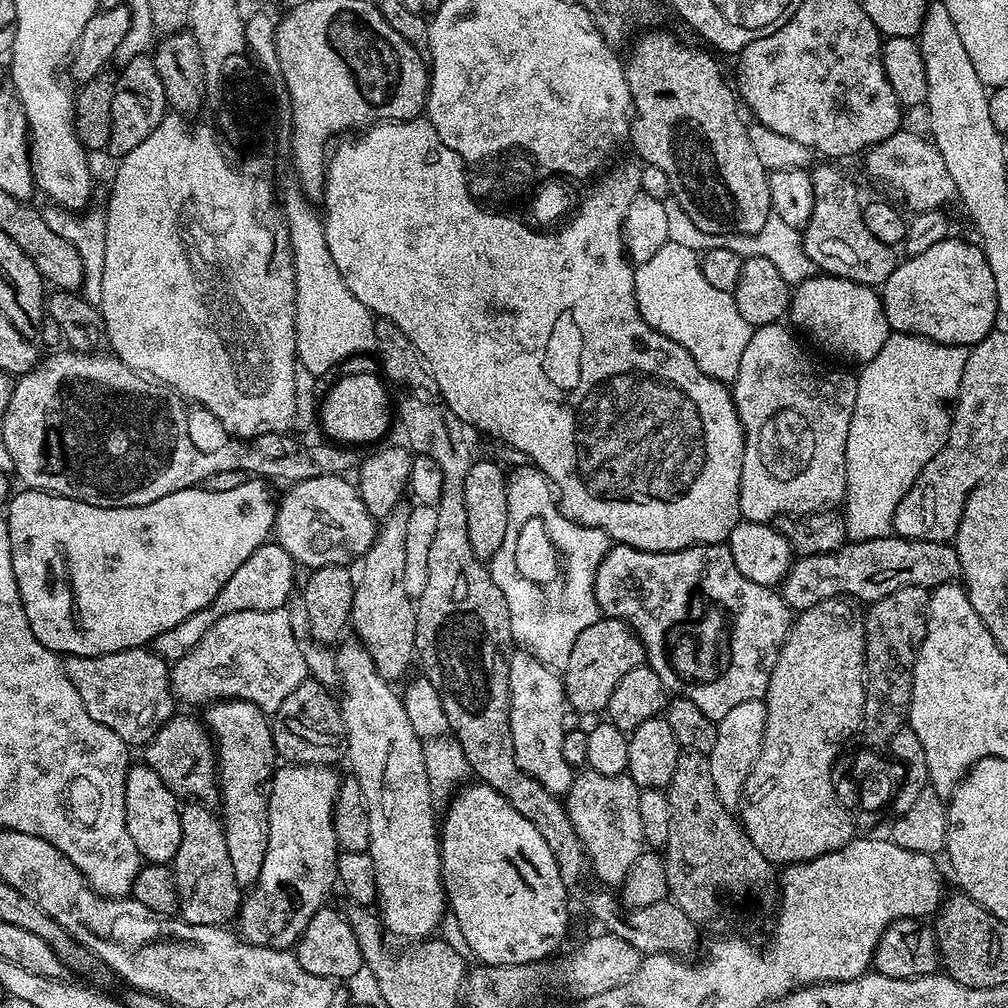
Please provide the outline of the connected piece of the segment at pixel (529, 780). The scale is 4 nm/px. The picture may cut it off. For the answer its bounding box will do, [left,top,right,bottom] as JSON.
[400,394,589,890]

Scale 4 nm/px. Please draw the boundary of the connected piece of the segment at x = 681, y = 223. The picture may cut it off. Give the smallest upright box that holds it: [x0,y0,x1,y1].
[664,197,816,286]

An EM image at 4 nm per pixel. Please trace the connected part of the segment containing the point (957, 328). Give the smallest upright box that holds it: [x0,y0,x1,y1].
[882,238,998,345]

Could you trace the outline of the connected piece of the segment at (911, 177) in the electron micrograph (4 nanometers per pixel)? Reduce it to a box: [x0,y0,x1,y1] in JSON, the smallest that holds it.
[865,132,957,213]

